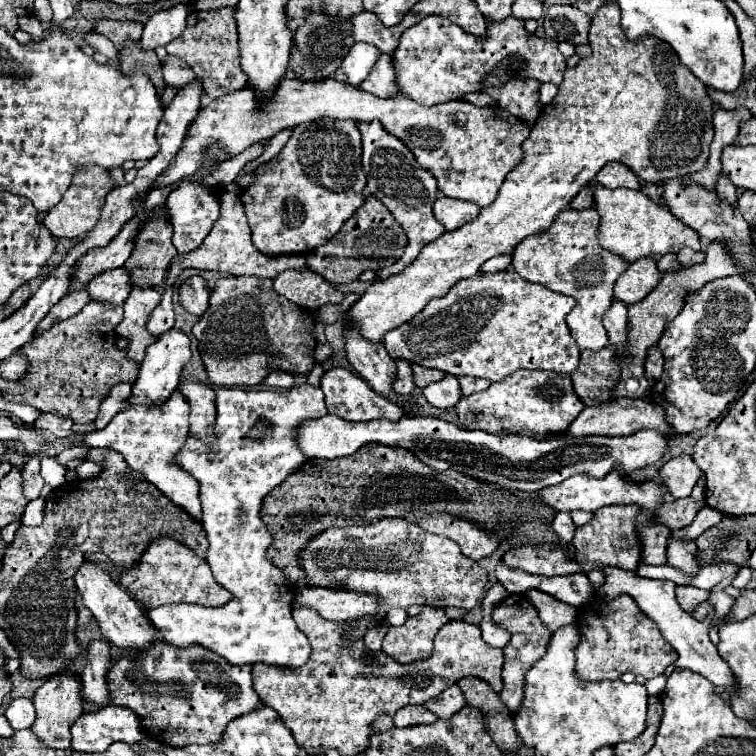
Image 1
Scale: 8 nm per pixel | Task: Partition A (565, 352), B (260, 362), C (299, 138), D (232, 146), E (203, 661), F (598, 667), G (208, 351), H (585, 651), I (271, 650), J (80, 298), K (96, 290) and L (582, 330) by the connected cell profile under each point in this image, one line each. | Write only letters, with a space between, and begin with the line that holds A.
A
B G
C
D
E
F H
I
J
K
L

